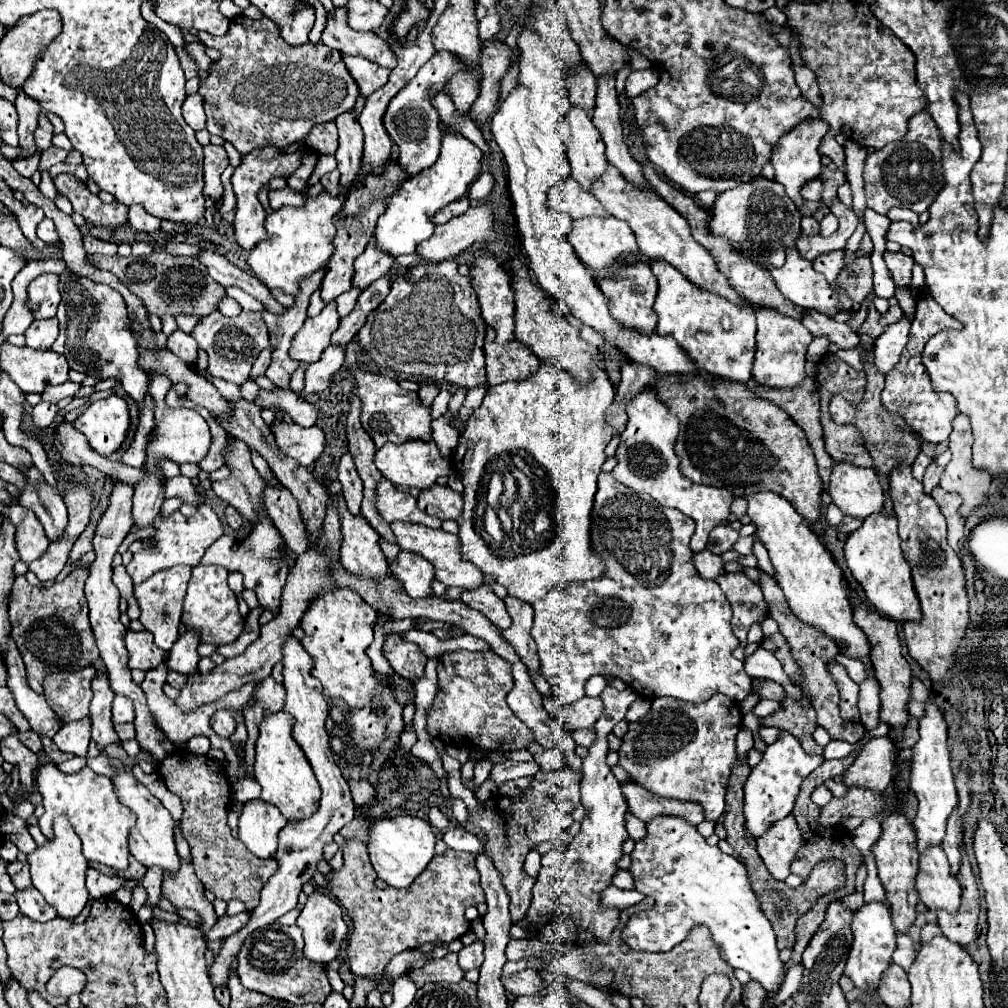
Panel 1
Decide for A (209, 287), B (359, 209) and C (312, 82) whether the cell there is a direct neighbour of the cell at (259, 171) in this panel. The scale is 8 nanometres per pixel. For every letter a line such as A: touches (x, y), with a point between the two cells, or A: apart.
A: apart
B: apart
C: touches (262, 146)

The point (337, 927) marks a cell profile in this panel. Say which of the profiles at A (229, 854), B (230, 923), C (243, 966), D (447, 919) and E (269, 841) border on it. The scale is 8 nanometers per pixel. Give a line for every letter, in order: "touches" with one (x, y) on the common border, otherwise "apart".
A: apart
B: apart
C: touches (303, 947)
D: touches (339, 904)
E: apart

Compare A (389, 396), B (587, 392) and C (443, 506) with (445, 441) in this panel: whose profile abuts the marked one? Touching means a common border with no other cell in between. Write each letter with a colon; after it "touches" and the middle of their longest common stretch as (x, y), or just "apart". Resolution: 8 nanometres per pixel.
A: touches (431, 430)
B: touches (455, 447)
C: apart

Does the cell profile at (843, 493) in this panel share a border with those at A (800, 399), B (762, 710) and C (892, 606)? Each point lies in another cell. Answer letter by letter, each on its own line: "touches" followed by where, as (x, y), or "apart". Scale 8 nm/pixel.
A: touches (829, 477)
B: apart
C: touches (872, 514)

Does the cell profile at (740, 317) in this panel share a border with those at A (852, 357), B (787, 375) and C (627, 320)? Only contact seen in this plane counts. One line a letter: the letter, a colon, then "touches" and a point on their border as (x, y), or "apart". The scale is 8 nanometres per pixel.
A: apart
B: touches (755, 345)
C: touches (655, 296)

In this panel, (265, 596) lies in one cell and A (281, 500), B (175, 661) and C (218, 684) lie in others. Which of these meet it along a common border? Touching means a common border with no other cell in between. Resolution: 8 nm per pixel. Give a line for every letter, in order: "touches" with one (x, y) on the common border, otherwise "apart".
A: touches (275, 526)
B: apart
C: touches (282, 592)

